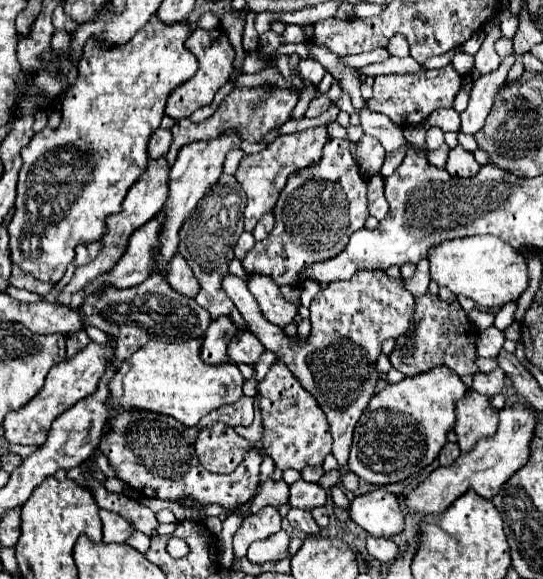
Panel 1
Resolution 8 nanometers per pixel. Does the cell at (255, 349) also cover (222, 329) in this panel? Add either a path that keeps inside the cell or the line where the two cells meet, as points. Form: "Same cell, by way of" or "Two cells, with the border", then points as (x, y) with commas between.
Two cells, with the border (231, 362), (230, 356), (227, 354), (228, 343), (230, 343), (230, 341), (234, 338), (234, 335), (240, 329)

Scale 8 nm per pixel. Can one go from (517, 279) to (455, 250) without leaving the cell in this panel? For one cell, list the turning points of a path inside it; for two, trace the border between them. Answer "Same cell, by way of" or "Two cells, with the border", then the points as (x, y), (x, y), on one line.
Same cell, by way of (486, 264)

